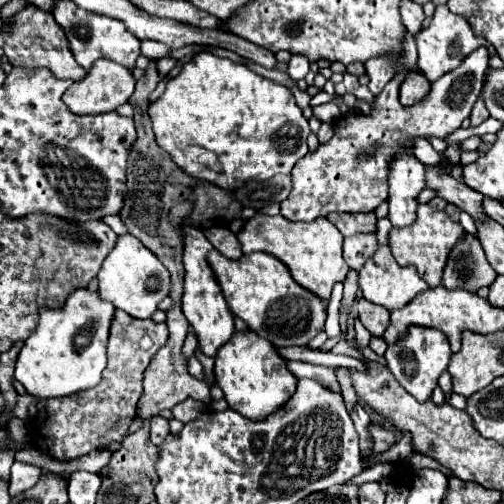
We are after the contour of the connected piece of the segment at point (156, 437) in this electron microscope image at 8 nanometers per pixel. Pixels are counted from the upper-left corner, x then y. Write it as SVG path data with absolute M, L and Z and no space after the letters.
M153 417L149 427L151 427L151 437L149 437L151 443L153 445L161 445L165 435L169 435L169 421L163 419L163 417Z

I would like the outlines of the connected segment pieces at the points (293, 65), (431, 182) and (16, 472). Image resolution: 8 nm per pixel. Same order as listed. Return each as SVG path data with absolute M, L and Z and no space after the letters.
M291 57L289 67L287 67L287 73L289 73L291 79L295 79L295 81L303 79L303 77L309 73L309 61L307 61L305 57Z
M427 167L427 187L435 189L445 201L467 211L475 221L489 219L489 215L483 211L483 195L453 179L451 175L441 173L441 167Z
M15 461L13 467L11 467L11 483L9 483L9 495L15 497L19 493L23 493L25 489L31 489L39 477L41 477L41 469L35 467L35 465L29 465L29 463L21 463L21 461Z

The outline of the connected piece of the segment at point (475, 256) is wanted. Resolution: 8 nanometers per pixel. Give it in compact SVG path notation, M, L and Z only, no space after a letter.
M465 235L465 239L451 251L443 273L443 285L447 289L465 289L475 293L481 287L489 287L497 273L485 259L483 247L477 237Z

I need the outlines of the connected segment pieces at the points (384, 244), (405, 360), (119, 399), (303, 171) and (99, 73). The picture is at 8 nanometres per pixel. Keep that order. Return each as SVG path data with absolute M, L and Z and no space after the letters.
M379 219L377 223L377 251L373 253L373 257L369 257L363 265L363 269L359 271L359 287L361 287L361 293L367 301L371 303L377 303L385 309L399 309L403 305L407 305L417 293L429 289L429 285L417 275L417 269L413 265L397 265L397 261L393 259L391 255L391 249L389 249L389 233L391 233L391 223L387 219Z
M409 327L409 335L401 339L397 347L387 347L387 353L385 353L387 367L397 379L397 383L407 393L411 393L419 403L425 403L431 397L433 389L437 387L439 375L447 369L449 357L451 357L451 351L445 335L437 329L427 329L427 327Z
M115 309L109 329L107 367L97 387L67 395L65 399L37 399L39 413L31 427L31 441L49 457L77 459L93 449L109 449L111 441L123 441L127 425L135 419L137 401L141 397L143 371L151 357L167 343L169 329L165 323L153 323L151 319L135 319Z
M479 47L449 75L431 83L427 97L411 107L403 107L397 99L403 75L409 71L399 71L387 87L375 95L371 113L365 117L361 113L343 115L333 121L333 137L315 151L309 151L293 167L293 191L289 199L281 203L281 215L289 221L315 221L317 217L327 217L329 213L369 213L375 211L389 197L389 161L403 149L413 149L415 139L439 137L447 139L457 131L471 115L471 107L483 89L485 71L489 69L489 51Z
M97 59L93 67L81 81L75 81L63 95L65 105L77 115L93 115L93 113L109 113L115 111L119 105L127 103L135 91L135 77L129 69L109 59Z

